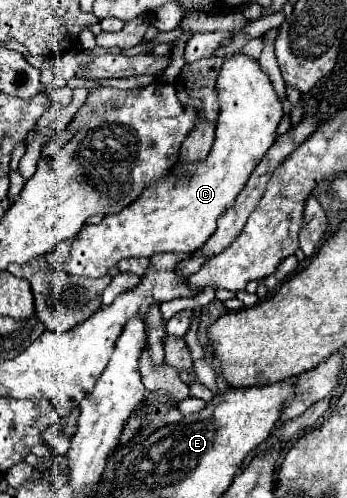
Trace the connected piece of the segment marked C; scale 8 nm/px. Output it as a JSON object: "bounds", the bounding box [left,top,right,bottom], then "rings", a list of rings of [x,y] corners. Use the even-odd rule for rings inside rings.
{"bounds":[65,52,283,278],"rings":[[[243,52],[229,54],[225,58],[225,64],[221,68],[219,80],[217,80],[217,90],[219,90],[219,100],[221,100],[221,110],[219,110],[219,120],[217,120],[217,134],[213,148],[203,162],[195,164],[183,164],[181,176],[175,176],[173,170],[167,172],[159,180],[159,184],[151,184],[145,188],[145,192],[131,202],[127,208],[123,208],[119,214],[107,214],[99,224],[95,226],[85,226],[77,240],[73,242],[71,248],[71,258],[65,264],[67,274],[77,274],[77,276],[89,276],[89,278],[99,278],[105,276],[109,268],[117,266],[119,260],[123,258],[149,258],[157,252],[187,252],[193,254],[203,248],[203,244],[209,240],[209,236],[217,230],[217,220],[223,216],[227,208],[231,208],[239,196],[239,192],[245,188],[251,172],[259,164],[259,160],[265,156],[265,152],[271,148],[275,142],[275,132],[277,126],[283,118],[283,106],[277,96],[277,92],[271,86],[269,76],[261,70],[261,66],[245,56]]]}

